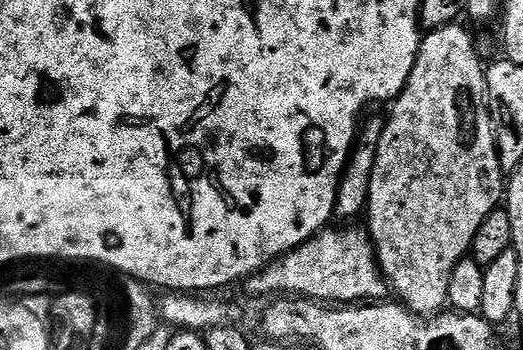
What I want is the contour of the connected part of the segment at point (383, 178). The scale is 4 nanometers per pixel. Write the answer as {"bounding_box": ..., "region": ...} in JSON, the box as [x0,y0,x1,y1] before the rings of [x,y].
{"bounding_box":[367,23,507,315],"region":[[[461,23],[445,25],[441,29],[428,30],[422,36],[421,46],[415,59],[415,67],[407,79],[405,89],[392,102],[389,115],[385,122],[385,129],[379,139],[377,154],[375,155],[374,171],[370,179],[370,189],[367,206],[367,217],[369,225],[367,232],[373,243],[373,252],[377,254],[377,265],[381,268],[381,275],[385,278],[388,288],[393,289],[396,300],[412,313],[432,315],[440,313],[446,308],[449,300],[449,280],[451,271],[457,266],[457,262],[472,250],[475,231],[479,231],[483,219],[495,211],[502,204],[507,192],[506,182],[501,181],[503,170],[501,168],[501,157],[497,152],[497,135],[495,132],[495,117],[491,112],[490,102],[487,100],[487,86],[485,84],[486,66],[481,65],[481,57],[477,54],[477,45],[473,37],[461,26]]]}

